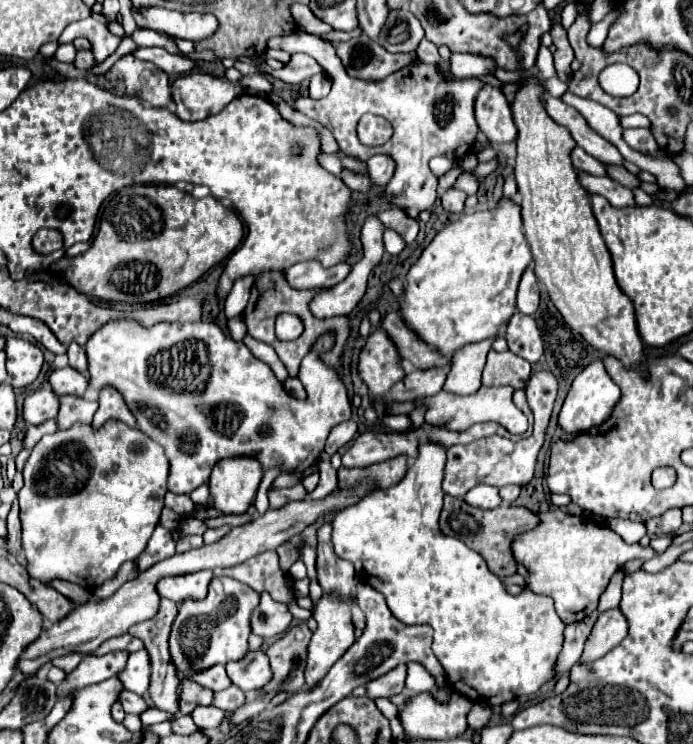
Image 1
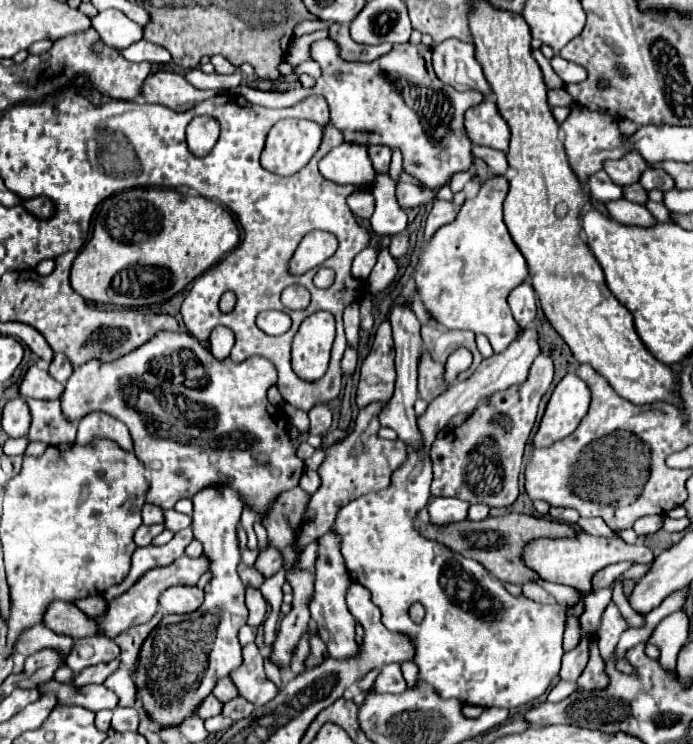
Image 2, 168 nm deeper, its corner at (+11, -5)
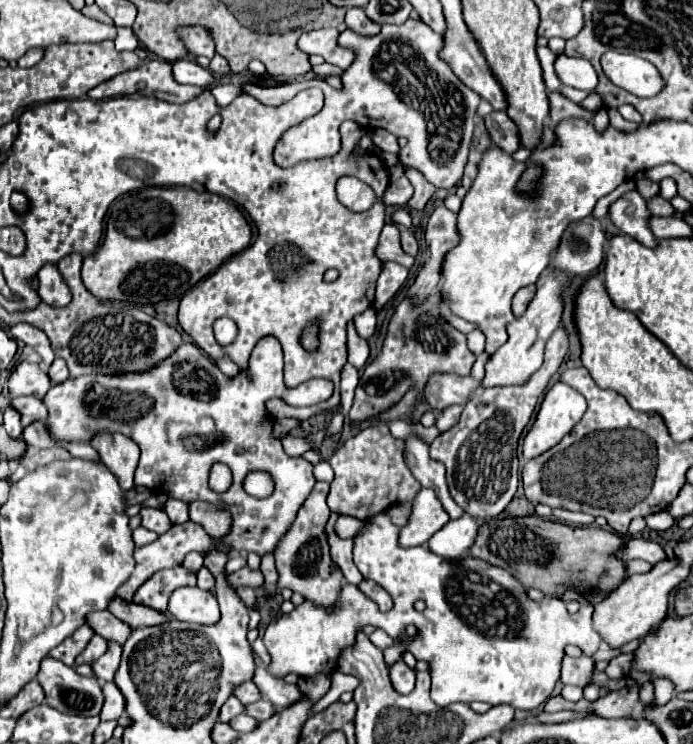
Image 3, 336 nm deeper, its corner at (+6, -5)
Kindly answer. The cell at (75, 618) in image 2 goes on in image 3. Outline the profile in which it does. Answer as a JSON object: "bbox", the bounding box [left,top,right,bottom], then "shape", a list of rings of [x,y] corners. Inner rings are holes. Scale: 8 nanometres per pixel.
{"bbox":[86,610,132,644],"shape":[[[108,610],[88,614],[86,624],[94,630],[94,634],[102,636],[104,640],[118,642],[118,644],[124,644],[124,642],[126,642],[126,638],[130,636],[130,632],[132,632],[132,628],[130,628],[130,626],[126,626],[124,622],[120,622],[118,618],[114,618]]]}

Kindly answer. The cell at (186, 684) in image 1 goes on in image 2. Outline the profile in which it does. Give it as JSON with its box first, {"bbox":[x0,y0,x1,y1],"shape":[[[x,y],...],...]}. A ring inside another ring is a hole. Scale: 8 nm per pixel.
{"bbox":[197,694,223,720],"shape":[[[211,694],[211,696],[207,696],[205,702],[197,708],[197,716],[203,718],[203,720],[207,720],[207,718],[211,718],[211,716],[217,716],[217,714],[221,714],[221,706],[223,706],[223,704]]]}

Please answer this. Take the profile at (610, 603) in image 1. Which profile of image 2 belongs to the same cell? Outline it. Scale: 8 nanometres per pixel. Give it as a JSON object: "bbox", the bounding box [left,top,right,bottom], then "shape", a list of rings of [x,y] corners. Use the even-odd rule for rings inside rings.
{"bbox":[592,562,633,589],"shape":[[[620,562],[615,565],[606,566],[594,575],[592,589],[608,588],[619,575],[626,572],[632,565],[633,563],[631,562]]]}

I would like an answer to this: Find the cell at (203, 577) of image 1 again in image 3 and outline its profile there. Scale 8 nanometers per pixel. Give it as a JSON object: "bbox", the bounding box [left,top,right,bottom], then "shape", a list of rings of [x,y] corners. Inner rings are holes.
{"bbox":[168,588,218,624],"shape":[[[178,588],[172,592],[168,602],[168,612],[182,622],[194,624],[214,624],[218,622],[218,602],[212,592],[194,588]]]}

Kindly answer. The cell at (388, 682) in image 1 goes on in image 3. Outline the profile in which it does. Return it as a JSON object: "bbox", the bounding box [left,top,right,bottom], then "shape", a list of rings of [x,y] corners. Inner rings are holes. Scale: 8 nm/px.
{"bbox":[390,660,414,694],"shape":[[[402,660],[390,666],[390,680],[396,692],[400,694],[410,694],[414,690],[414,670],[410,670]]]}

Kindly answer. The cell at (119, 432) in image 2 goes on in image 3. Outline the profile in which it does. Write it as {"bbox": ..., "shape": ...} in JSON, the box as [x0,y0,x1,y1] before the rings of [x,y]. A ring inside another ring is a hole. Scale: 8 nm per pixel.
{"bbox":[90,430,140,490],"shape":[[[100,430],[90,438],[90,446],[100,454],[100,460],[118,476],[120,486],[130,490],[134,486],[134,470],[140,458],[138,444],[120,432]]]}

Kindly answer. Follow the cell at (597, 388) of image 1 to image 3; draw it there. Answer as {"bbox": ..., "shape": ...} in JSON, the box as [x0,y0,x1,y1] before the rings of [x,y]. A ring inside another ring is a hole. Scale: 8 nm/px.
{"bbox":[524,382,586,458],"shape":[[[556,382],[550,392],[546,394],[542,406],[540,406],[540,412],[536,416],[536,422],[534,426],[530,428],[530,432],[526,434],[524,438],[524,458],[534,458],[534,456],[540,456],[542,452],[550,450],[552,446],[556,446],[584,416],[586,412],[586,400],[582,398],[582,394],[578,390],[572,390],[568,384],[564,382]]]}

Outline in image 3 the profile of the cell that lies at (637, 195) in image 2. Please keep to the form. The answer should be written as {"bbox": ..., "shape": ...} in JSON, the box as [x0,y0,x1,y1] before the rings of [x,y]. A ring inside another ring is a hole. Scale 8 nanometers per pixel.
{"bbox":[648,196,674,216],"shape":[[[652,196],[648,200],[648,210],[654,214],[654,216],[672,216],[674,214],[674,208],[670,206],[668,200],[664,200],[662,196]]]}

